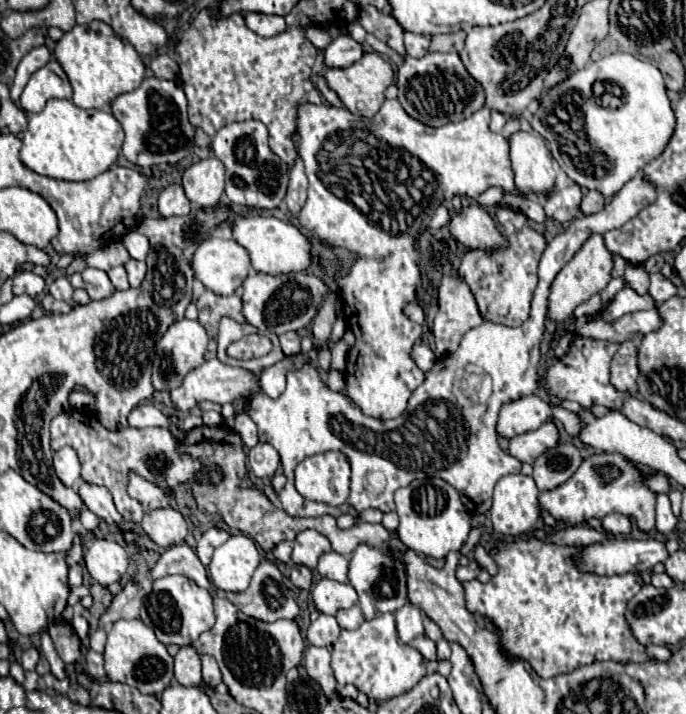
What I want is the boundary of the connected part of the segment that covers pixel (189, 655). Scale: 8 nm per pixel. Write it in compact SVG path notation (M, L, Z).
M182 646L174 658L174 674L182 686L198 686L202 682L202 662L194 646Z

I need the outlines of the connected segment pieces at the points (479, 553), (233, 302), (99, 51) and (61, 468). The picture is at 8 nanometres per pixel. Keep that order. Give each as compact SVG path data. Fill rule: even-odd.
M478 546L476 548L476 560L490 572L490 576L494 576L496 572L498 572L498 566L496 566L496 562L488 556L488 552L482 548L482 546Z
M206 290L198 302L196 302L200 316L198 322L206 328L208 332L208 350L206 350L206 358L214 358L216 356L216 336L218 336L218 324L224 316L236 320L236 322L246 322L242 316L242 298L232 294L232 296L218 296L212 290Z
M92 20L84 26L74 26L66 32L54 48L54 60L64 68L74 98L72 102L80 108L106 108L116 94L124 94L128 90L136 90L144 80L144 64L142 58L136 54L132 44L112 32L106 22Z
M64 446L54 452L54 470L56 476L70 488L74 488L80 482L80 460L76 456L76 450L70 446Z

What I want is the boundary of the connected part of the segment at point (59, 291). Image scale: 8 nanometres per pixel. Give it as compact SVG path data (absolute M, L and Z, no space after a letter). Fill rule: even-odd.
M62 276L62 278L56 278L50 286L50 294L56 298L56 300L62 300L62 302L72 302L72 292L74 288L70 286L68 278Z

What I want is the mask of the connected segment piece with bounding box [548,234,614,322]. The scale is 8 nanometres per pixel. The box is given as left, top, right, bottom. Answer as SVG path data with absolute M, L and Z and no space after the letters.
M592 234L584 246L574 254L574 258L558 272L558 276L552 282L550 288L550 306L548 306L548 318L554 322L564 322L572 316L574 308L582 302L586 302L592 294L598 294L606 288L610 282L610 272L612 272L612 252L604 244L602 234Z

